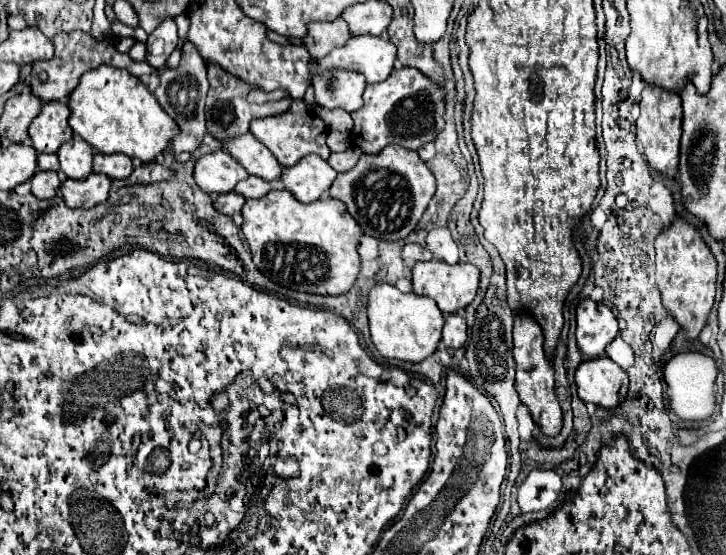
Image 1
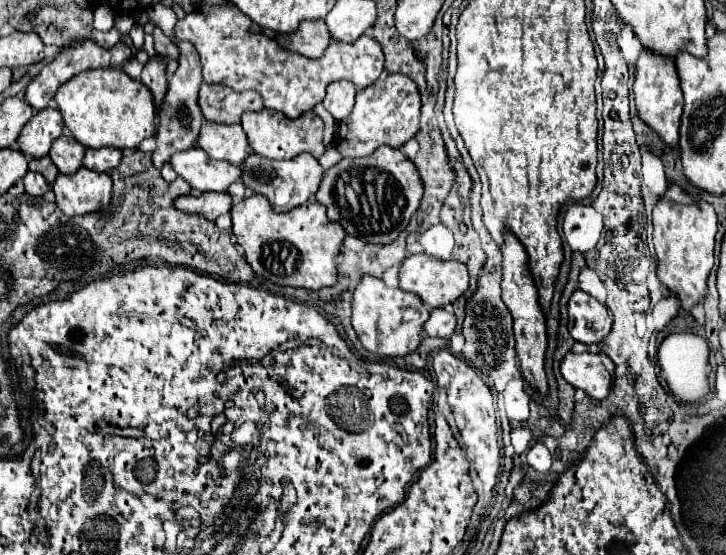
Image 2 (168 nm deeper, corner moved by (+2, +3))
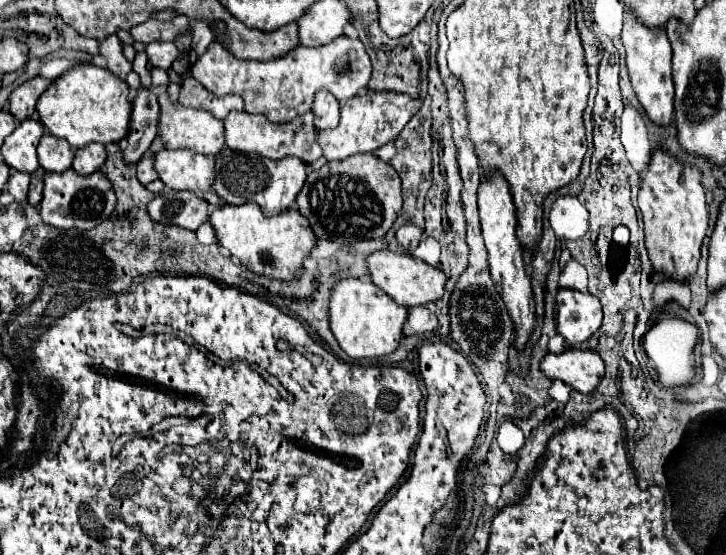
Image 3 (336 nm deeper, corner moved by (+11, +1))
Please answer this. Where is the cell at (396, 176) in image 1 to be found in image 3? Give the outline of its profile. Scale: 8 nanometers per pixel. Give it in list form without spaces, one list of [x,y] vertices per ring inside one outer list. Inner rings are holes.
[[[358,153],[310,171],[296,203],[312,223],[318,239],[354,245],[366,239],[382,239],[390,231],[402,211],[402,183],[390,163],[378,159],[374,153]]]

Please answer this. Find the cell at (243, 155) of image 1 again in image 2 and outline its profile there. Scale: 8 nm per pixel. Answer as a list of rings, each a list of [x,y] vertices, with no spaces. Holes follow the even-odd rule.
[[[205,121],[197,145],[213,159],[225,159],[229,163],[241,163],[249,155],[247,135],[241,125],[223,125]]]

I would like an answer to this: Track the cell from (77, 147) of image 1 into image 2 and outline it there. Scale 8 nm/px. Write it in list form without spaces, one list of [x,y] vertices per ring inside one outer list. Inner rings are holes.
[[[63,133],[53,141],[49,157],[61,173],[71,175],[81,167],[83,153],[85,153],[85,147],[79,141],[75,141],[75,137],[71,137],[69,133]]]

